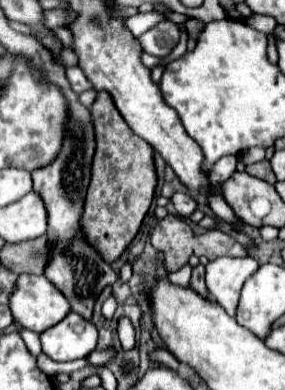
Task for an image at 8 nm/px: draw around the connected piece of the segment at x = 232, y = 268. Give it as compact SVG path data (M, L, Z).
M217 258L207 264L209 298L219 302L229 316L235 316L239 292L249 276L259 268L257 260L245 258Z

